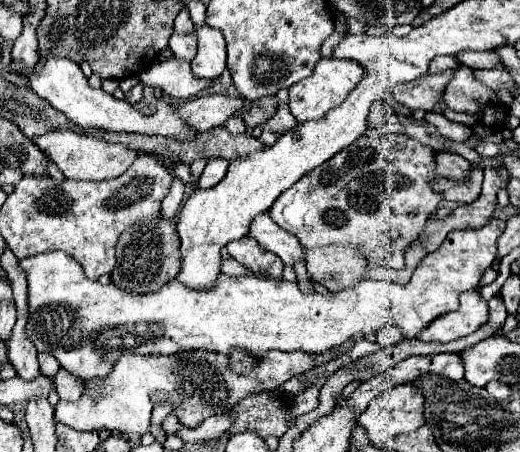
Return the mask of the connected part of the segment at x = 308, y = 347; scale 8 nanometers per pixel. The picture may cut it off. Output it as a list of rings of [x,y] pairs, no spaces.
[[[492,217],[490,219],[490,225],[484,225],[482,229],[458,229],[454,233],[450,233],[450,237],[446,237],[446,241],[434,251],[434,253],[428,253],[420,263],[418,267],[414,269],[412,273],[412,279],[406,283],[406,285],[398,285],[398,283],[382,283],[382,281],[372,281],[372,279],[366,279],[366,281],[360,281],[360,285],[352,285],[344,291],[338,291],[338,293],[318,293],[318,291],[310,291],[310,293],[304,293],[300,289],[298,283],[290,283],[290,281],[270,281],[270,279],[264,279],[264,277],[256,277],[256,275],[244,275],[244,277],[230,277],[230,275],[224,275],[220,273],[218,277],[218,283],[214,283],[210,289],[190,289],[186,285],[182,285],[180,281],[168,281],[158,293],[146,293],[146,295],[138,295],[138,293],[128,293],[124,289],[120,289],[118,285],[114,283],[108,283],[108,285],[102,285],[98,281],[90,281],[86,277],[86,273],[82,273],[82,267],[78,265],[78,261],[74,261],[70,255],[62,253],[62,251],[52,251],[52,253],[42,253],[42,255],[36,255],[36,257],[28,257],[28,259],[22,259],[20,261],[20,267],[26,271],[28,275],[28,307],[30,307],[30,319],[28,319],[28,325],[26,325],[26,333],[30,337],[30,341],[36,345],[38,351],[42,353],[48,353],[52,357],[56,357],[56,361],[60,363],[60,367],[64,367],[66,371],[70,371],[74,377],[82,379],[82,381],[90,381],[94,377],[102,377],[106,375],[112,365],[118,361],[118,357],[126,355],[126,353],[140,353],[140,355],[172,355],[176,351],[194,351],[194,349],[204,349],[204,351],[214,351],[214,353],[222,353],[222,355],[230,355],[232,351],[242,351],[242,353],[248,353],[252,357],[258,357],[270,349],[278,349],[278,351],[304,351],[304,353],[324,353],[332,347],[338,347],[346,341],[352,341],[352,337],[356,335],[368,335],[368,333],[378,333],[380,329],[384,329],[386,325],[394,325],[402,331],[402,335],[406,339],[416,339],[418,333],[432,321],[436,319],[438,315],[442,313],[448,313],[448,311],[456,311],[458,305],[460,305],[460,293],[464,291],[476,291],[480,287],[480,277],[482,273],[492,267],[494,259],[496,259],[496,239],[502,235],[504,231],[504,221],[502,219],[496,219]]]

